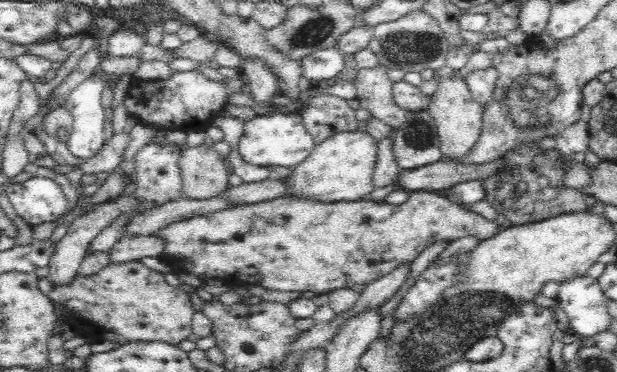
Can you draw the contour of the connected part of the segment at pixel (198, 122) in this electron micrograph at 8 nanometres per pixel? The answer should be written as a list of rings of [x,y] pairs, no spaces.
[[[199,70],[171,71],[165,80],[157,81],[133,78],[122,105],[137,122],[161,131],[205,132],[221,113],[221,107],[227,103],[230,92],[241,91],[244,81],[238,78],[226,82],[225,85],[215,83]]]

